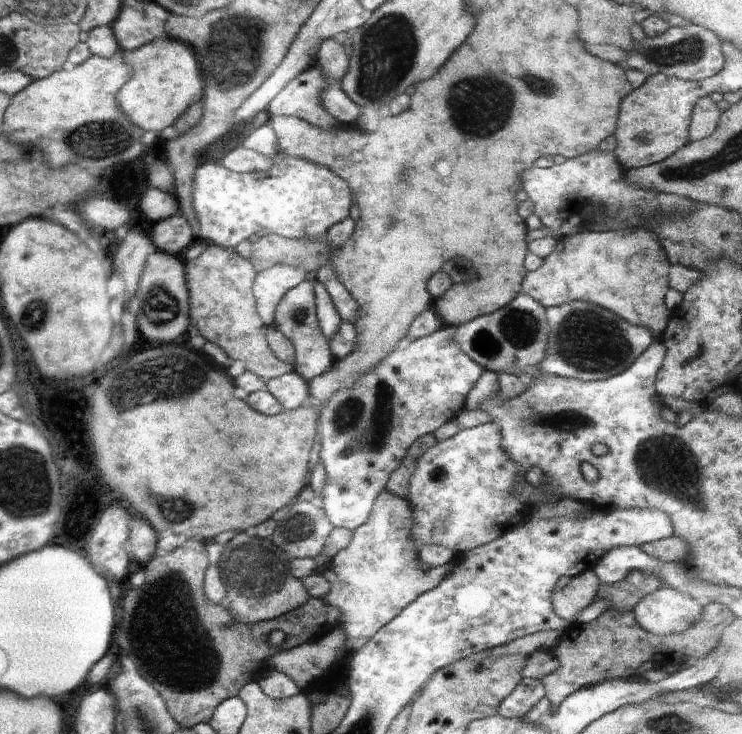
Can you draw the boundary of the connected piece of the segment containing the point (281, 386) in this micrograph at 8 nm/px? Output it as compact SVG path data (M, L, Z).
M296 371L267 381L266 390L282 404L284 410L294 410L309 400L309 383Z

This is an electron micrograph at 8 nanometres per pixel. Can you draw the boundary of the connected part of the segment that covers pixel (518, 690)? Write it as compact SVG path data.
M524 678L501 703L499 714L504 718L522 718L545 697L541 680Z

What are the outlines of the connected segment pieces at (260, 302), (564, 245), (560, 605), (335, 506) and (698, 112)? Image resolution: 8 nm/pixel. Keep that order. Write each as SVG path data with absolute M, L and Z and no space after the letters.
M274 266L256 273L253 282L253 294L258 316L267 326L273 324L274 315L278 303L282 297L305 278L302 268L292 268L292 266Z
M586 228L558 238L555 249L543 259L542 266L527 271L522 291L545 308L572 301L594 302L634 326L645 326L656 339L666 330L669 319L665 296L669 289L670 265L666 251L652 230Z
M586 570L577 574L563 588L557 588L550 594L552 608L558 618L572 622L578 612L582 612L593 601L598 600L599 580L595 570Z
M442 324L432 334L400 345L374 370L366 372L354 388L339 390L334 398L328 399L316 430L321 441L320 461L326 471L321 508L333 527L353 531L364 524L370 518L374 502L386 489L390 474L400 466L412 443L420 436L438 430L463 411L466 396L484 369L460 350L454 340L456 332L458 326Z
M702 97L696 104L690 117L689 141L706 138L717 129L721 112L710 97Z

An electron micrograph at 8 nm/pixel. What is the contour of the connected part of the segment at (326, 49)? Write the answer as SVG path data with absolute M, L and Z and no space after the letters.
M326 39L320 45L317 65L322 68L326 78L333 80L333 84L338 85L348 72L349 60L344 44L337 43L334 39Z

